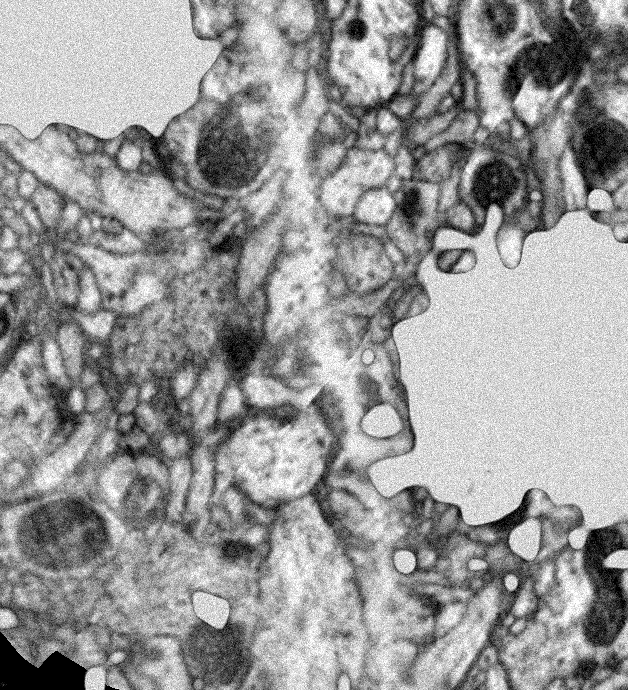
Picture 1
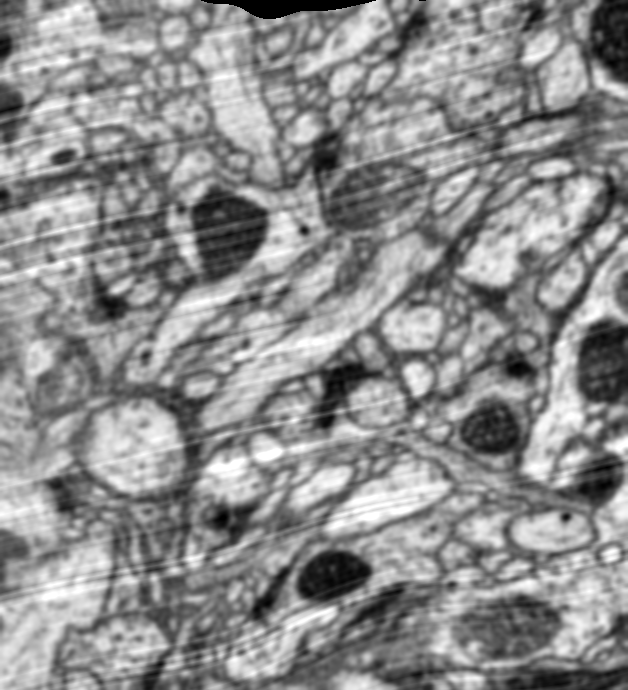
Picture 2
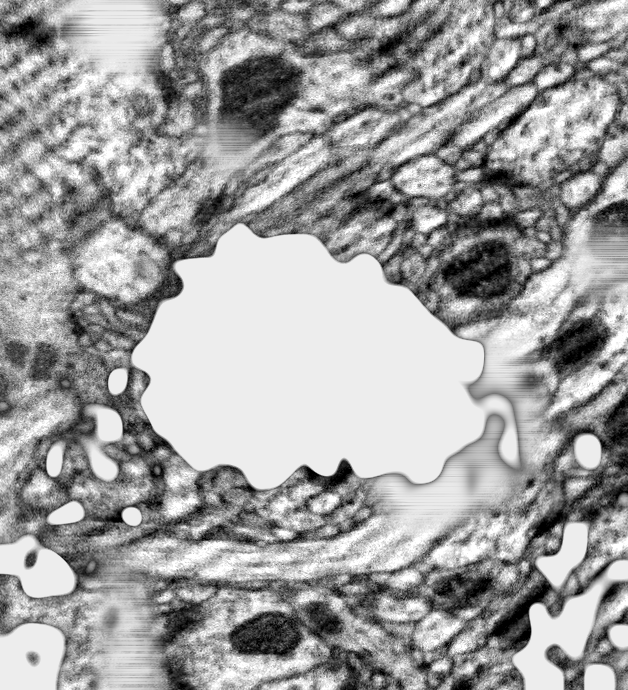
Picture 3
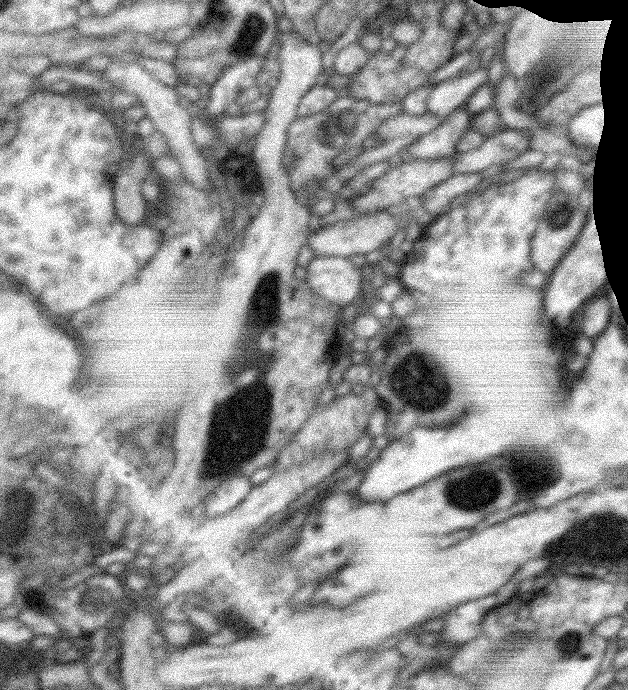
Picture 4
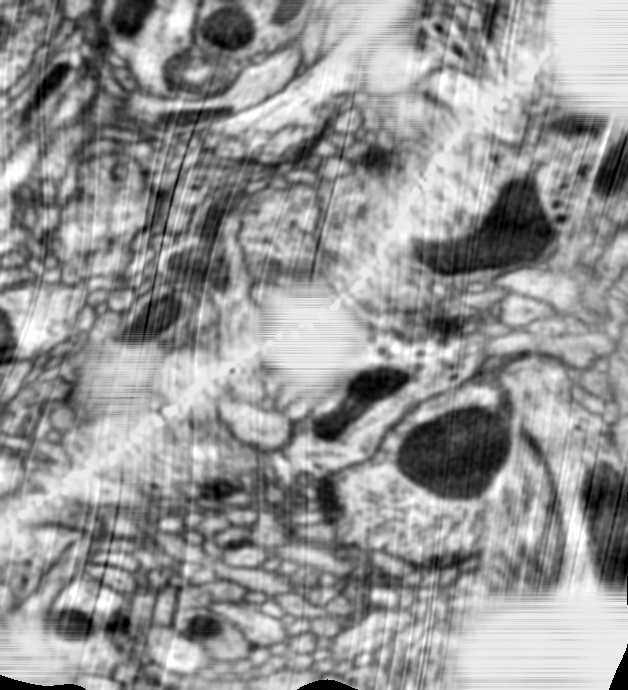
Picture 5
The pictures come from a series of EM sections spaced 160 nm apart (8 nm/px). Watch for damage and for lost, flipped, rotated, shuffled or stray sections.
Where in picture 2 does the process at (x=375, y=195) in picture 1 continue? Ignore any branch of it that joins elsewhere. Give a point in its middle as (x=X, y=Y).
(x=419, y=377)

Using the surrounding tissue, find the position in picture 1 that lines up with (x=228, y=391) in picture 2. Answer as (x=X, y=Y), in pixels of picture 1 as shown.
(x=260, y=385)

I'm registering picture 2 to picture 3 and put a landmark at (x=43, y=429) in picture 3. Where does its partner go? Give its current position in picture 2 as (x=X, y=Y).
(x=66, y=626)

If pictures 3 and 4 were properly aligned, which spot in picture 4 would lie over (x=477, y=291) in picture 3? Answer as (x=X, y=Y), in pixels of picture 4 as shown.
(x=426, y=403)

